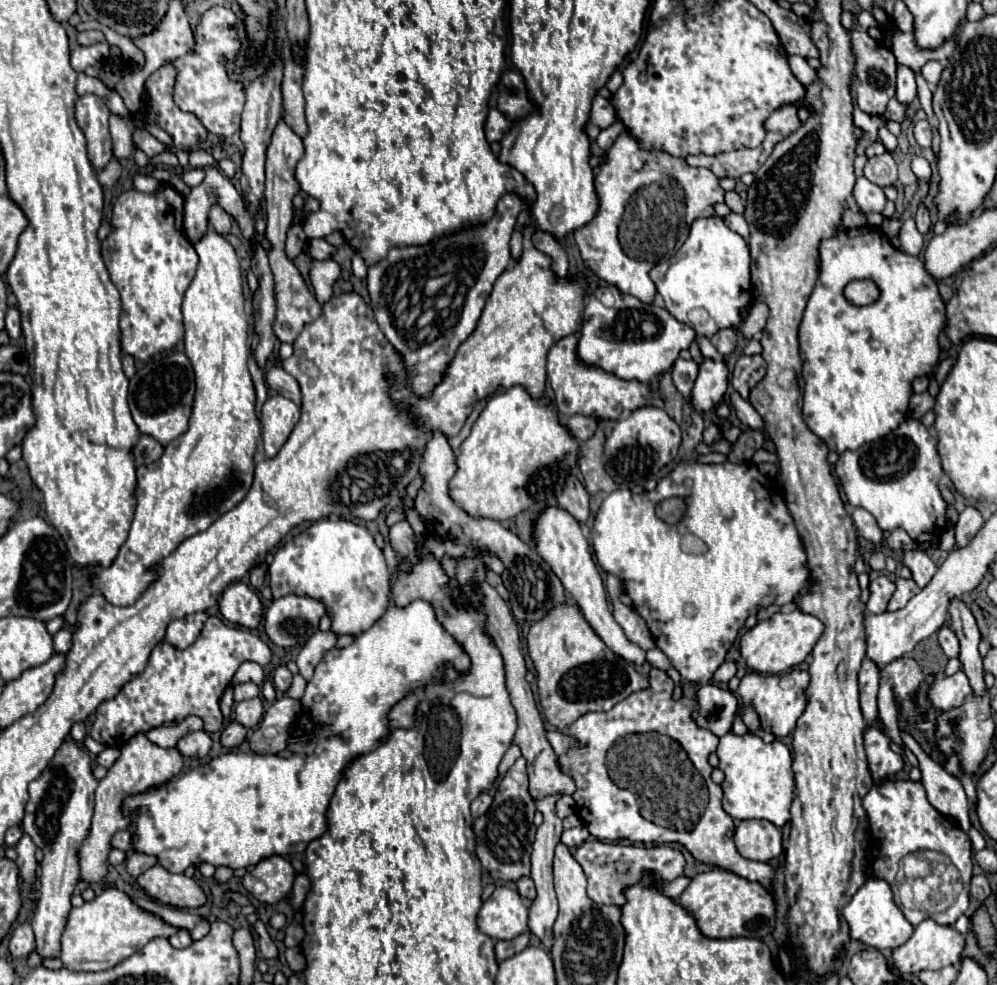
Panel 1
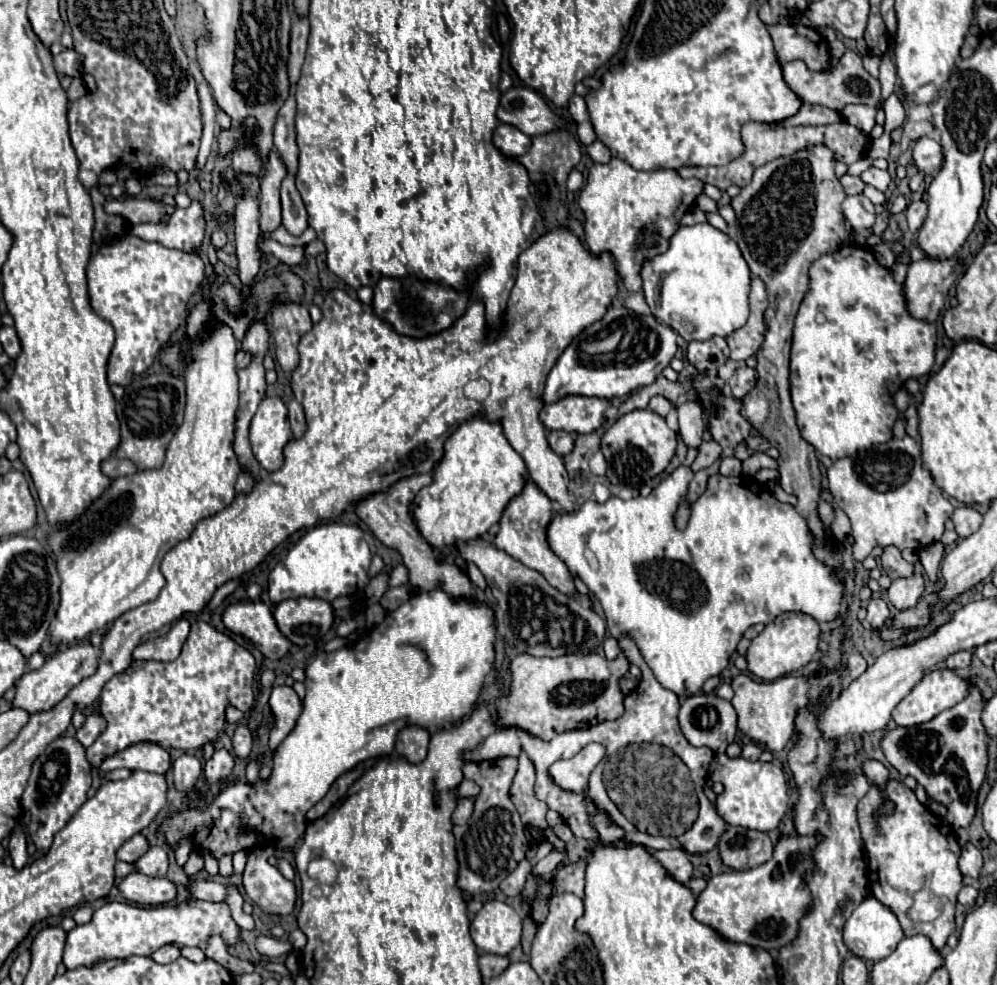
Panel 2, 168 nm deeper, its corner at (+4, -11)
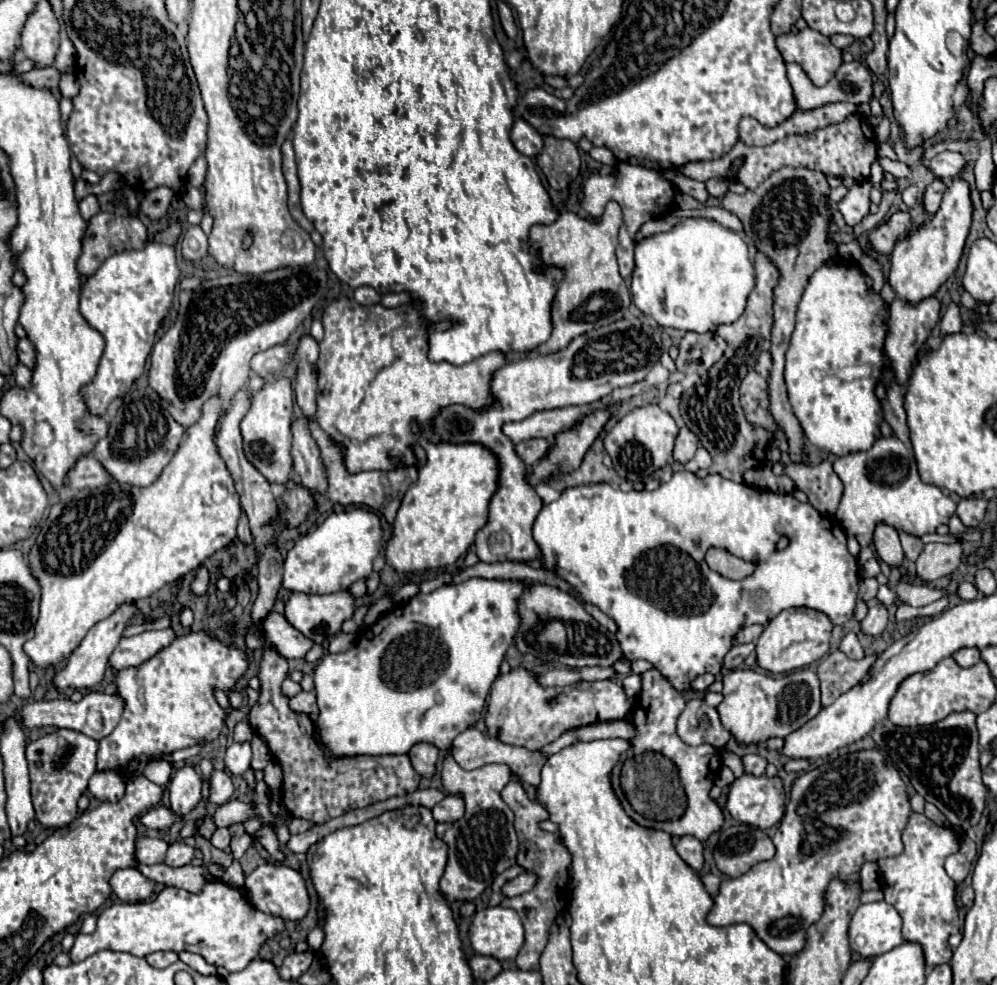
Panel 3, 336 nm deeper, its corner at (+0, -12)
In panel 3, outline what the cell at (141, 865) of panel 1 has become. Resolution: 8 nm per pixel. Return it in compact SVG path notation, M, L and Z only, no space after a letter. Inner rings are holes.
M176 842L176 844L170 844L170 848L164 856L164 864L168 864L168 866L186 866L186 864L190 864L192 858L194 858L194 848L184 844L184 842Z

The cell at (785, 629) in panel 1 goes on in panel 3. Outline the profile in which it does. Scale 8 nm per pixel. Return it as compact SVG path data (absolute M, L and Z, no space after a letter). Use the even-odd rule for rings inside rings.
M804 608L784 610L774 620L770 620L770 624L764 628L764 632L756 642L758 666L772 674L784 674L796 668L804 668L820 660L824 654L828 654L830 632L832 632L832 622L822 612L804 610Z

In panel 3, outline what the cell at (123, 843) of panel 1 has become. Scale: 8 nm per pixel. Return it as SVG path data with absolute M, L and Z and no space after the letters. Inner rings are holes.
M138 838L134 858L140 864L160 864L164 860L166 850L168 850L168 844L160 838Z

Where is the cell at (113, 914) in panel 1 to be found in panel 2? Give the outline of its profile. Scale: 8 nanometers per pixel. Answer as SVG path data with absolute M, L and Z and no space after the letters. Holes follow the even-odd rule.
M186 899L176 905L160 907L136 907L130 903L104 903L94 911L90 923L74 927L68 933L64 947L64 965L76 969L80 965L92 965L98 959L126 959L130 955L150 955L166 943L176 943L176 947L208 947L208 937L220 935L224 943L236 945L240 941L240 927L230 915L226 901L212 903L200 899Z

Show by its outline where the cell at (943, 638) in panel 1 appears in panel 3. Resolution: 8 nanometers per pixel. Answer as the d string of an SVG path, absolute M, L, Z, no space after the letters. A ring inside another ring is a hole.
M960 648L960 652L956 652L952 658L962 668L970 668L970 666L976 666L980 662L980 652L976 648Z

